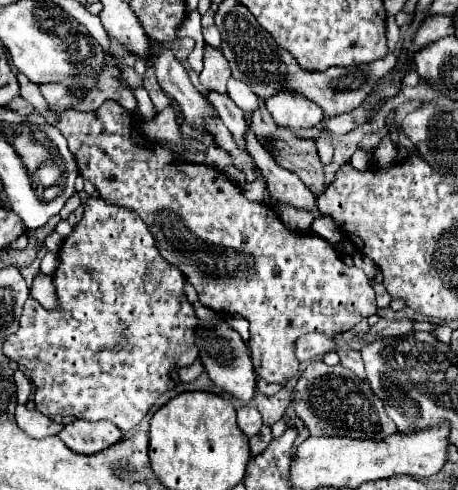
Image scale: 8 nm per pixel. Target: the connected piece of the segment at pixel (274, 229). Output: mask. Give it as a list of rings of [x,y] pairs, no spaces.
[[[107,101],[95,111],[49,111],[45,119],[47,123],[57,125],[65,135],[69,149],[77,159],[81,177],[89,179],[107,203],[131,207],[147,223],[157,241],[159,253],[183,271],[189,283],[197,289],[201,305],[221,313],[239,313],[249,321],[249,349],[259,377],[269,383],[285,385],[295,377],[295,371],[299,371],[293,343],[301,335],[317,331],[335,339],[377,311],[371,279],[363,269],[357,269],[355,265],[347,267],[335,245],[319,239],[319,235],[289,231],[275,209],[267,203],[249,201],[243,191],[215,167],[195,165],[181,159],[171,161],[171,151],[155,145],[155,141],[143,139],[129,115],[131,113],[119,103]]]

